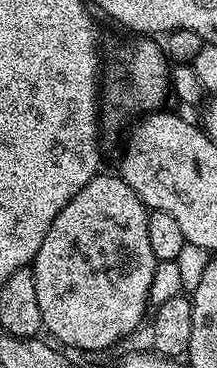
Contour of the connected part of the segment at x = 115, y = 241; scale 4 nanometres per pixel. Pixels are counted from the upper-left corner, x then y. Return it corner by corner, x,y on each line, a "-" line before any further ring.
117,173
94,175
89,181
89,185
85,185
85,189
81,189
81,193
77,193
77,197
73,197
73,201
69,201
69,205
65,205
65,209
61,209
61,213
57,213
53,225
49,225
49,233
45,233
45,241
41,241
41,249
37,249
33,264
35,280
37,281
37,302
41,305
43,325
46,334
56,344
62,345
67,349
76,347
79,351
103,351
106,347
111,347
114,343
121,342
126,335
133,334
142,323
144,326
145,320
149,315
147,294
153,285
153,273
157,262
153,249
149,246
148,214
149,208
143,204
141,197
137,197
137,193
133,193
133,189
129,189
129,185

